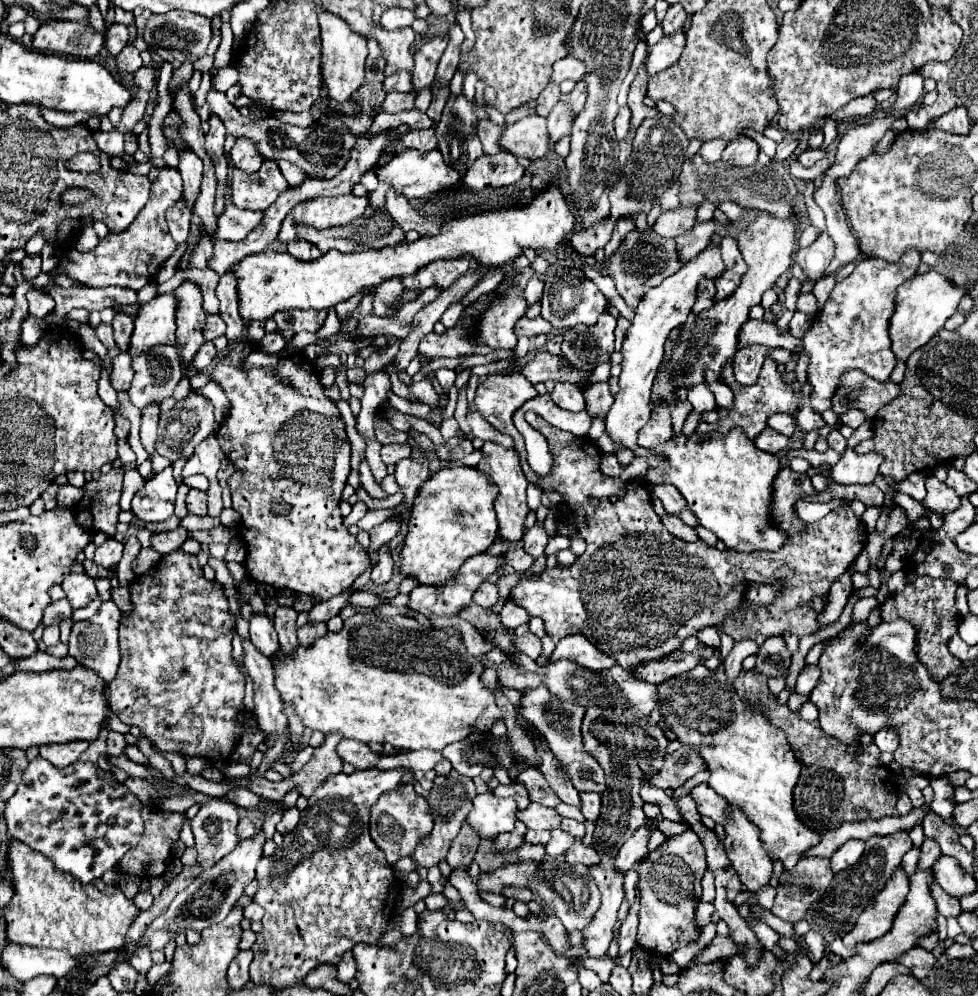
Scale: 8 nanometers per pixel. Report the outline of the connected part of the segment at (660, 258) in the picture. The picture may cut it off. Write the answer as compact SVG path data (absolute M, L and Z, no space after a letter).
M646 228L640 236L634 234L634 240L632 240L632 236L628 234L628 236L622 240L622 244L618 246L618 250L610 256L610 260L598 264L600 274L602 274L602 276L610 276L610 278L614 280L618 294L626 300L626 304L628 304L630 308L636 308L638 302L642 300L642 296L644 296L650 288L658 286L664 278L668 278L668 276L672 276L676 270L680 270L680 260L678 260L678 254L676 254L676 246L672 248L670 242L668 242L666 248L664 248L664 244L662 244L664 240L666 240L666 238L656 236L656 232L652 232L652 228Z

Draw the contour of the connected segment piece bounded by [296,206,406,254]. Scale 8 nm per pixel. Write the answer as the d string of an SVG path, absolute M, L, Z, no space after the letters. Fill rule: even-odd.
M368 206L364 210L364 216L352 220L352 224L346 224L346 226L336 226L336 228L324 228L324 230L316 230L312 226L306 226L306 224L296 224L296 236L302 238L302 240L308 240L310 244L316 244L316 248L326 254L328 250L338 250L342 254L348 254L348 252L362 252L364 248L374 248L374 250L380 250L384 246L396 246L400 242L404 242L404 232L402 228L392 220L392 216L386 212L386 210L380 210L380 208L374 208L374 206Z

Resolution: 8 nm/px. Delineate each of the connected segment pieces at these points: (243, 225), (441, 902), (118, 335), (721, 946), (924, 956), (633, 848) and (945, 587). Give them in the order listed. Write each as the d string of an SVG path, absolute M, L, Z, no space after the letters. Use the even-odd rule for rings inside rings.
M230 188L226 190L226 212L220 216L216 224L216 236L212 236L212 242L216 240L244 240L250 230L254 230L262 220L262 212L252 210L240 210L230 200Z
M428 894L428 896L424 898L424 902L426 902L426 908L428 908L428 910L442 910L448 900L446 900L442 894Z
M120 312L120 314L114 316L112 328L114 328L114 340L116 340L118 350L120 350L120 352L126 352L126 350L128 350L128 344L130 344L132 328L134 328L134 318Z
M717 934L704 951L697 953L697 963L710 963L720 958L727 959L737 953L738 947L730 938Z
M912 948L912 952L904 952L904 956L900 956L900 964L904 964L906 968L912 970L912 976L922 980L928 976L928 972L932 970L936 958L932 956L932 952L922 950L922 948Z
M638 828L638 832L620 848L616 860L614 860L614 870L618 868L618 872L628 872L632 868L634 862L638 862L642 856L646 856L646 844L648 844L648 838L652 834L652 828Z
M922 576L920 580L912 580L912 584L906 584L902 592L890 594L880 604L880 618L884 622L908 620L916 628L916 656L920 656L920 662L928 668L928 672L932 672L936 680L944 680L960 666L960 660L948 652L948 640L952 634L956 634L960 618L954 606L956 588L958 584L952 580L932 580L928 576Z

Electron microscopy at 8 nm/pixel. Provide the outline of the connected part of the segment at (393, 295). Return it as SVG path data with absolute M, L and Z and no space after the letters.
M392 278L392 280L386 280L384 284L378 284L378 288L374 288L374 302L372 302L374 314L380 318L394 316L396 310L392 308L392 304L402 296L402 292L404 292L404 286L400 284L398 278Z

